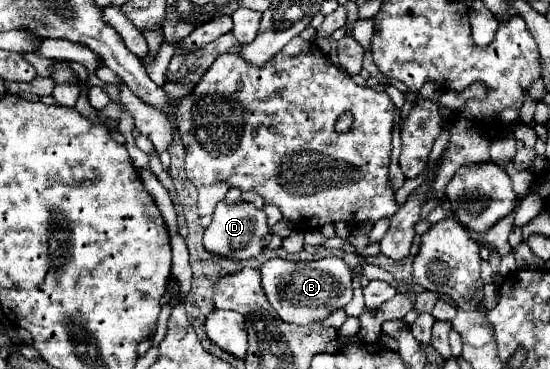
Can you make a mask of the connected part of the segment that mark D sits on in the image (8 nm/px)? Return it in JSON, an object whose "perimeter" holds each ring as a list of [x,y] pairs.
{"perimeter":[[[240,201],[240,203],[220,203],[212,215],[212,223],[206,227],[204,233],[204,245],[210,253],[220,253],[228,257],[254,257],[258,255],[264,245],[264,235],[270,233],[270,227],[266,223],[266,213],[262,209],[256,209],[254,203]]]}

